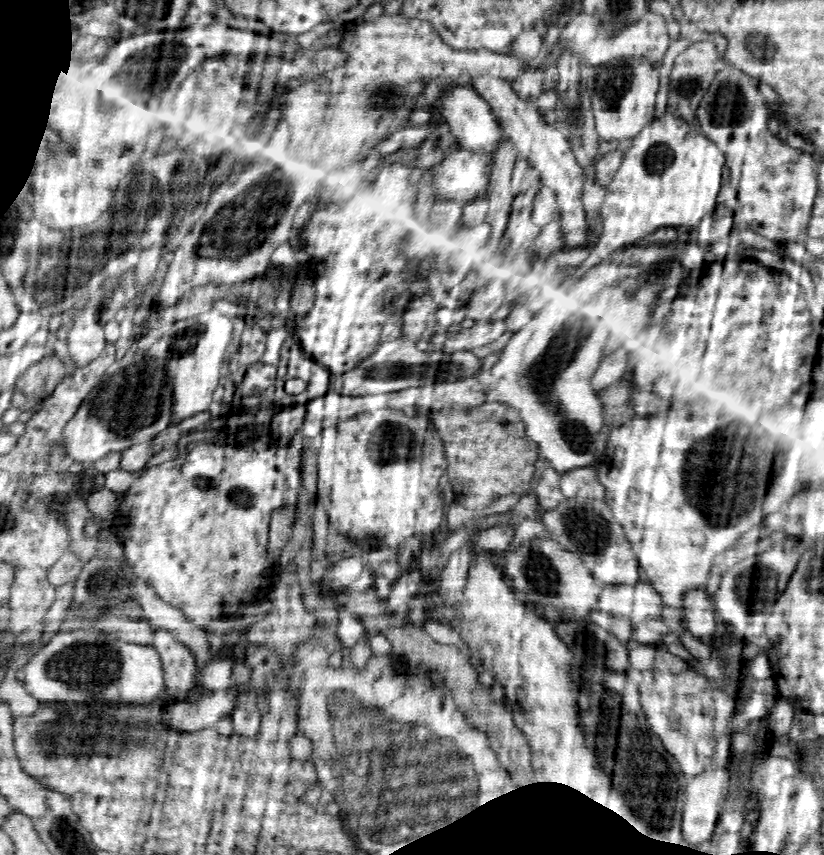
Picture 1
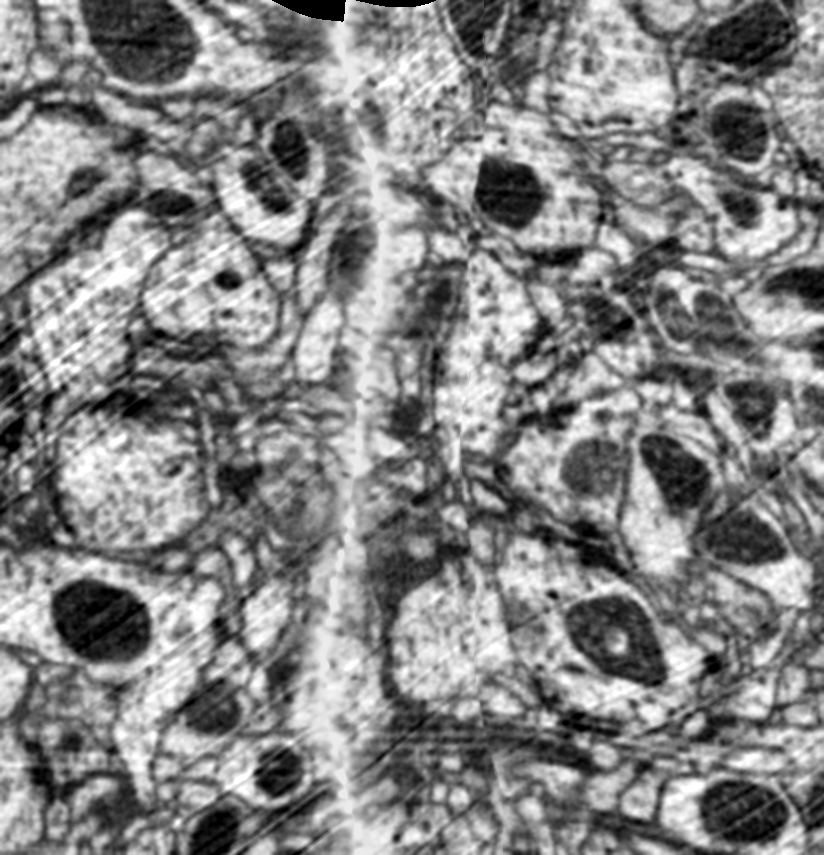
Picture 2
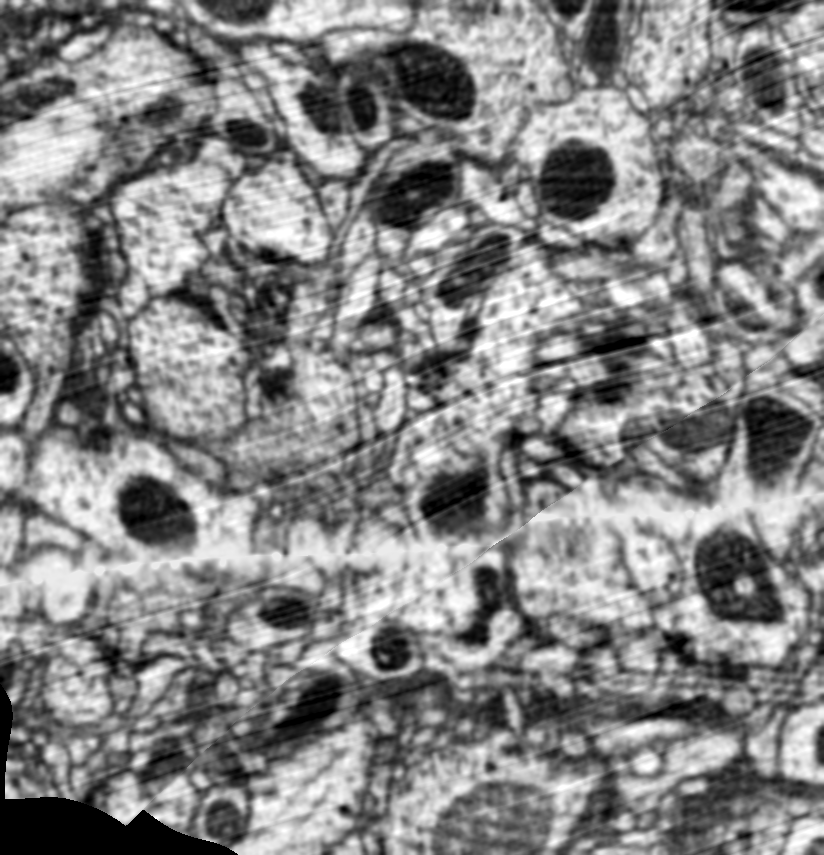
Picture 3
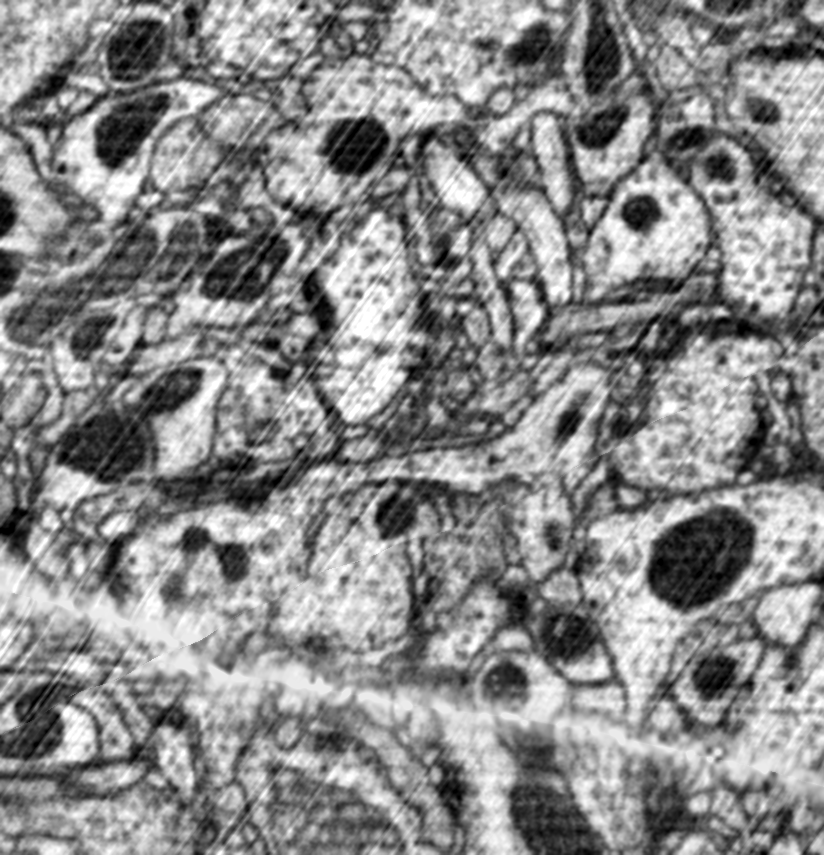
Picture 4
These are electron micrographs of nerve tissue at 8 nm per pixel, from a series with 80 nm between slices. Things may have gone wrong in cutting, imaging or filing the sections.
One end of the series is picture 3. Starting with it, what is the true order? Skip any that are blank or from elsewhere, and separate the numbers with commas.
3, 2, 4, 1

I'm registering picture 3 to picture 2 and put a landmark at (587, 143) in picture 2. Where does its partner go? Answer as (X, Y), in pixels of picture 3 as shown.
(650, 114)

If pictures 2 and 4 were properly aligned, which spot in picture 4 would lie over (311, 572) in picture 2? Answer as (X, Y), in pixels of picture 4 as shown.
(512, 518)

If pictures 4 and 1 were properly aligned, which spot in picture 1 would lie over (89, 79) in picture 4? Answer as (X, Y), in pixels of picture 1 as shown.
(105, 30)

